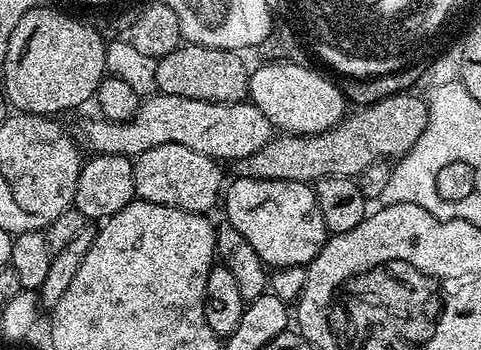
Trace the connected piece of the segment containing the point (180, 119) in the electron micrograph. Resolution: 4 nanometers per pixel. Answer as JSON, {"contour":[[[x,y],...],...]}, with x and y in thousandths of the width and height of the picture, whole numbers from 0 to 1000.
{"contour":[[[341,269],[308,277],[272,343],[200,340],[177,366],[175,420],[185,420],[183,431],[193,440],[239,440],[270,451],[283,451],[322,417],[370,411],[414,429],[414,440],[453,463],[491,463],[555,417],[555,406],[572,386],[565,349],[551,334],[547,314],[522,291],[466,297]]]}

